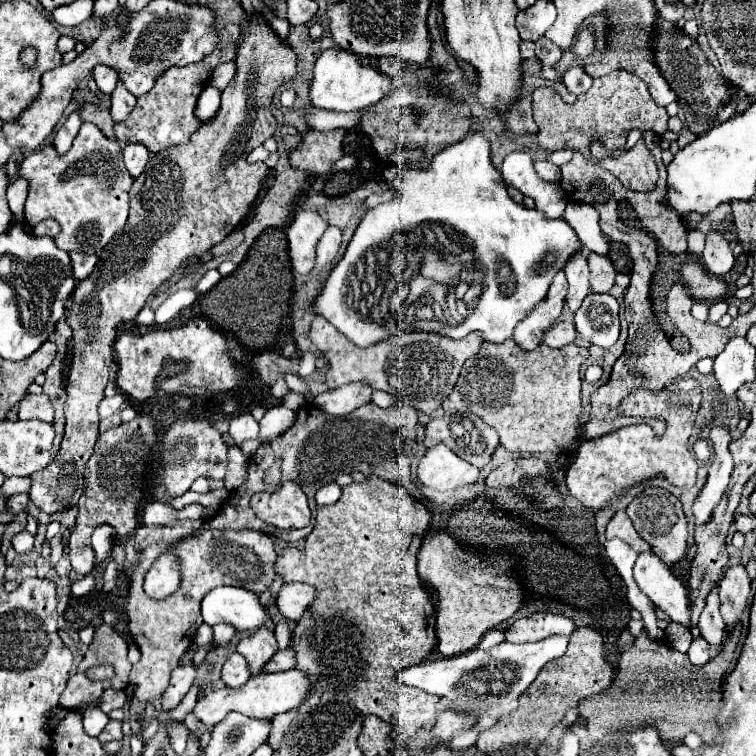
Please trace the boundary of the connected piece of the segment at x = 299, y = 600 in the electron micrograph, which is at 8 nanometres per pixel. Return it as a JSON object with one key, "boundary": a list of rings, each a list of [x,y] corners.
{"boundary":[[[284,583],[278,591],[276,597],[276,607],[278,611],[290,619],[290,621],[298,621],[304,613],[304,609],[314,601],[316,591],[312,589],[312,585],[306,583]]]}

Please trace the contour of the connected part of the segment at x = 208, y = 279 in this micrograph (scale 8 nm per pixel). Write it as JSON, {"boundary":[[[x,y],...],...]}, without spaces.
{"boundary":[[[210,269],[210,271],[196,283],[196,289],[198,289],[198,293],[206,293],[206,291],[208,291],[210,287],[214,287],[218,281],[220,281],[218,269]]]}

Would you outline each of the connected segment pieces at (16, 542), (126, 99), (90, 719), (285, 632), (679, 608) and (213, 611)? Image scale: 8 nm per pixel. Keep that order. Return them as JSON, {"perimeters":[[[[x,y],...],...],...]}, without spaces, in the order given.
{"perimeters":[[[[20,531],[18,535],[12,537],[12,547],[14,547],[16,553],[20,553],[20,555],[28,553],[28,551],[32,549],[32,545],[34,545],[34,537],[32,537],[28,531]]],[[[118,77],[116,89],[114,89],[114,93],[112,93],[112,107],[110,107],[112,119],[114,119],[114,121],[126,119],[126,115],[130,115],[130,111],[134,109],[134,105],[136,105],[136,97],[134,97],[132,93],[128,93],[128,89],[124,87],[124,83],[122,83],[120,77]]],[[[92,707],[92,709],[88,709],[88,711],[84,713],[84,731],[86,731],[88,735],[96,737],[96,735],[106,727],[108,721],[110,721],[110,719],[108,719],[106,713],[102,713],[100,709]]],[[[282,623],[282,627],[276,627],[274,633],[276,633],[278,649],[280,649],[280,651],[288,649],[288,647],[290,647],[290,629],[288,629],[288,625]]],[[[640,553],[634,565],[634,579],[640,591],[672,621],[688,627],[688,591],[664,561],[654,553]]],[[[216,587],[202,599],[202,619],[208,625],[230,623],[240,631],[252,631],[266,621],[260,599],[240,587]]]]}

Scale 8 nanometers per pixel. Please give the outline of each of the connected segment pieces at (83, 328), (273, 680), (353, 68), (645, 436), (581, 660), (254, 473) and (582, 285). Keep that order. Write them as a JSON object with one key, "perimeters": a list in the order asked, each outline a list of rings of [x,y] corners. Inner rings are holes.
{"perimeters":[[[[248,17],[248,25],[244,23],[244,37],[236,55],[236,75],[228,83],[228,87],[222,91],[222,105],[208,123],[204,123],[198,131],[192,133],[190,141],[186,145],[178,145],[166,151],[160,151],[150,157],[144,173],[134,179],[134,185],[130,189],[130,217],[128,227],[124,227],[112,243],[108,243],[100,259],[94,267],[94,271],[82,279],[72,297],[72,307],[66,307],[66,319],[74,331],[72,337],[72,365],[68,373],[68,385],[66,385],[66,431],[60,445],[60,451],[56,459],[42,469],[40,473],[32,475],[32,489],[30,499],[36,503],[36,507],[44,513],[56,513],[66,511],[74,507],[82,495],[84,489],[84,467],[94,451],[94,443],[98,439],[98,405],[104,399],[104,389],[110,375],[110,363],[114,361],[114,343],[116,343],[116,329],[122,323],[132,321],[140,309],[146,305],[146,299],[164,283],[170,279],[170,275],[180,267],[182,261],[188,257],[198,257],[200,253],[212,249],[218,241],[222,241],[226,235],[230,235],[238,223],[248,215],[250,205],[258,197],[262,189],[262,181],[266,177],[266,165],[264,163],[248,163],[246,153],[254,147],[262,145],[268,137],[272,137],[276,129],[276,119],[270,113],[270,103],[280,85],[290,81],[296,75],[296,55],[294,51],[278,39],[278,35],[266,25],[260,17]],[[176,175],[180,175],[180,189],[176,193]]],[[[298,669],[280,671],[280,673],[262,673],[262,675],[250,677],[250,681],[244,687],[222,687],[212,693],[206,693],[204,697],[198,699],[194,713],[208,727],[214,727],[216,723],[220,723],[230,711],[238,711],[242,715],[256,717],[256,719],[268,719],[278,713],[284,713],[286,709],[300,705],[300,701],[304,701],[304,695],[308,693],[308,685],[310,685],[308,677],[304,675],[304,671],[298,671]]],[[[326,49],[316,65],[314,77],[310,83],[310,101],[318,109],[348,113],[348,111],[362,111],[376,105],[386,91],[390,89],[390,79],[382,75],[378,69],[362,65],[360,59],[344,49]]],[[[696,379],[670,381],[670,385],[654,393],[644,387],[630,391],[620,401],[618,413],[662,419],[668,425],[666,433],[658,439],[650,427],[636,425],[636,427],[622,427],[598,439],[584,441],[582,447],[578,449],[574,463],[566,473],[566,485],[570,493],[576,499],[580,499],[584,507],[602,509],[608,505],[608,501],[622,495],[628,487],[662,473],[664,477],[670,477],[672,485],[676,487],[692,487],[696,481],[698,463],[688,449],[688,439],[690,439],[696,411],[700,407],[700,399],[702,393],[700,393],[700,383]]],[[[576,627],[570,635],[568,651],[560,661],[548,663],[536,677],[536,681],[518,697],[518,709],[500,719],[494,727],[480,733],[478,749],[482,753],[506,749],[506,745],[534,745],[542,743],[554,725],[564,717],[570,707],[576,707],[580,699],[608,691],[612,685],[613,671],[604,659],[604,641],[602,635],[590,627]]],[[[306,403],[296,411],[296,421],[284,435],[280,435],[270,445],[260,445],[256,455],[250,457],[248,479],[238,489],[238,493],[232,493],[222,503],[220,515],[214,519],[216,529],[264,531],[260,527],[260,519],[248,507],[248,501],[254,497],[254,493],[260,493],[262,487],[266,487],[264,483],[266,469],[270,469],[274,457],[278,455],[284,457],[282,481],[292,479],[304,489],[312,513],[316,511],[316,501],[314,501],[316,489],[322,483],[334,481],[338,473],[350,473],[352,469],[358,469],[364,475],[374,473],[378,477],[404,485],[404,489],[408,489],[408,493],[412,493],[416,499],[424,499],[420,489],[410,479],[410,461],[412,455],[416,453],[416,423],[418,423],[418,411],[408,405],[394,405],[388,409],[380,409],[378,405],[368,403],[344,417],[332,417],[330,413],[324,413],[320,407]]],[[[576,251],[574,255],[568,257],[564,273],[568,277],[568,295],[566,295],[566,303],[572,311],[576,311],[580,307],[580,301],[584,301],[584,297],[590,293],[590,283],[588,283],[588,261],[584,257],[584,253]]]]}

